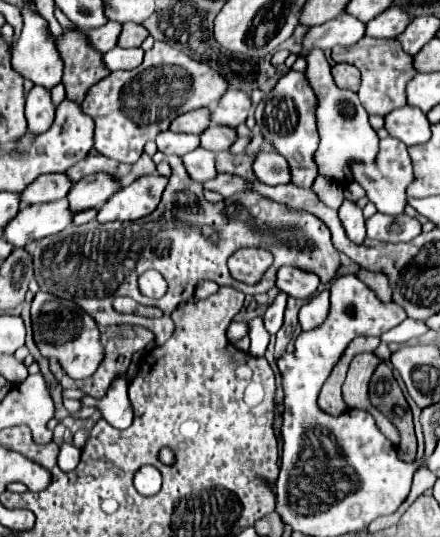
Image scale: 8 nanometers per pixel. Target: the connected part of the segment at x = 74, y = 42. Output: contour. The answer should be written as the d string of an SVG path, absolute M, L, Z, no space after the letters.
M65 31L61 39L55 39L55 43L65 63L63 85L67 89L67 97L81 103L89 85L103 79L103 75L109 75L109 71L101 63L101 55L89 47L83 33Z

